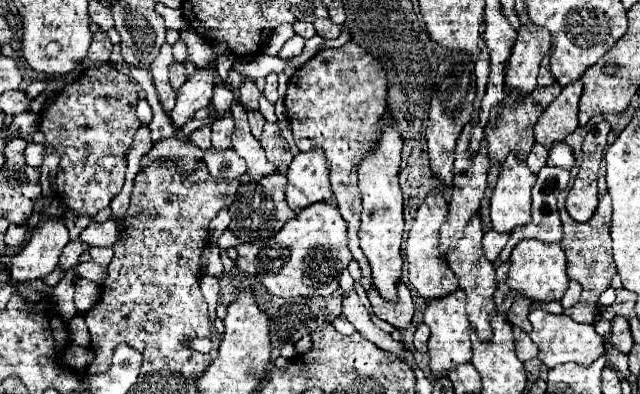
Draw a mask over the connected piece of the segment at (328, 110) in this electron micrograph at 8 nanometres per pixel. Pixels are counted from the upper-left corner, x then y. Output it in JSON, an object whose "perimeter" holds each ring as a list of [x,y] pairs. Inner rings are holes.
{"perimeter":[[[355,42],[317,52],[291,76],[285,94],[285,114],[297,148],[301,152],[321,148],[331,164],[331,188],[337,208],[349,226],[349,248],[359,264],[362,273],[360,283],[366,292],[373,287],[373,281],[368,260],[359,250],[357,236],[361,222],[357,164],[361,164],[381,136],[381,126],[377,124],[381,124],[387,106],[387,74],[383,66]]]}

